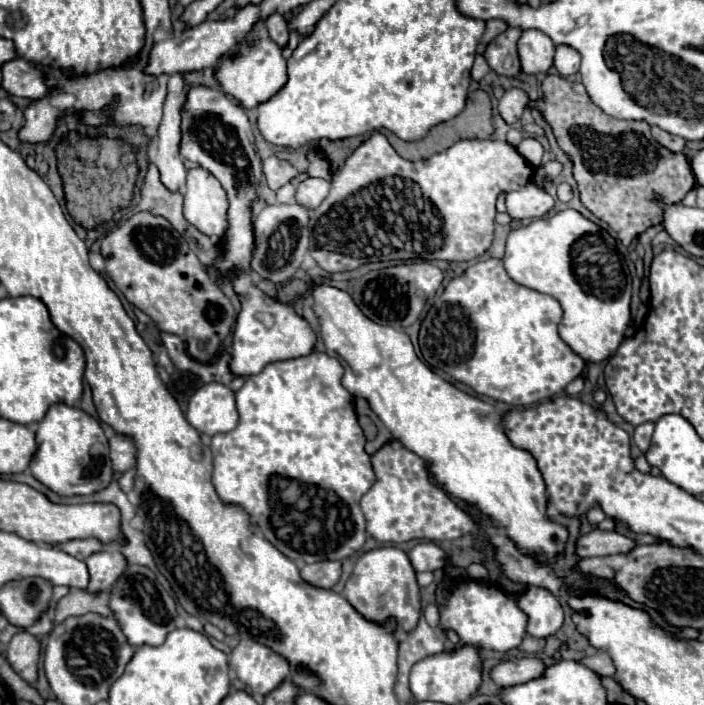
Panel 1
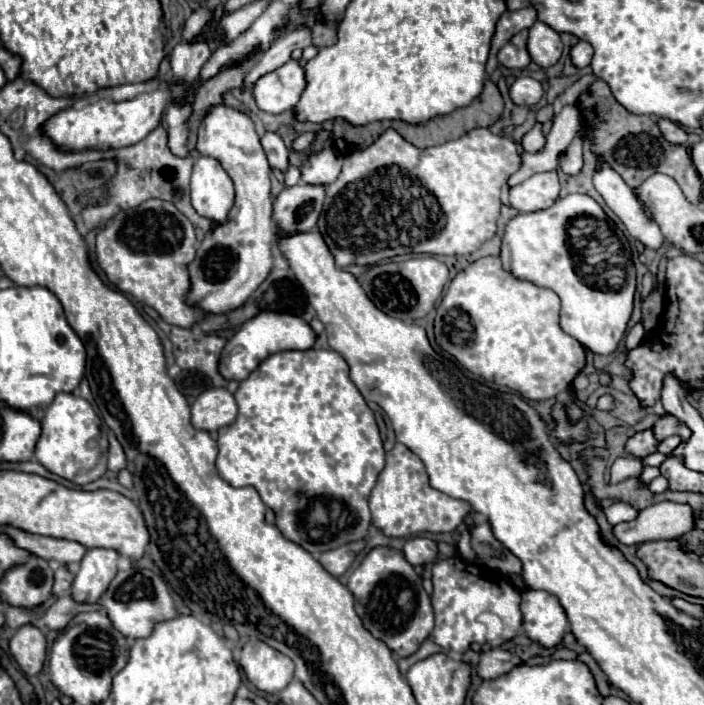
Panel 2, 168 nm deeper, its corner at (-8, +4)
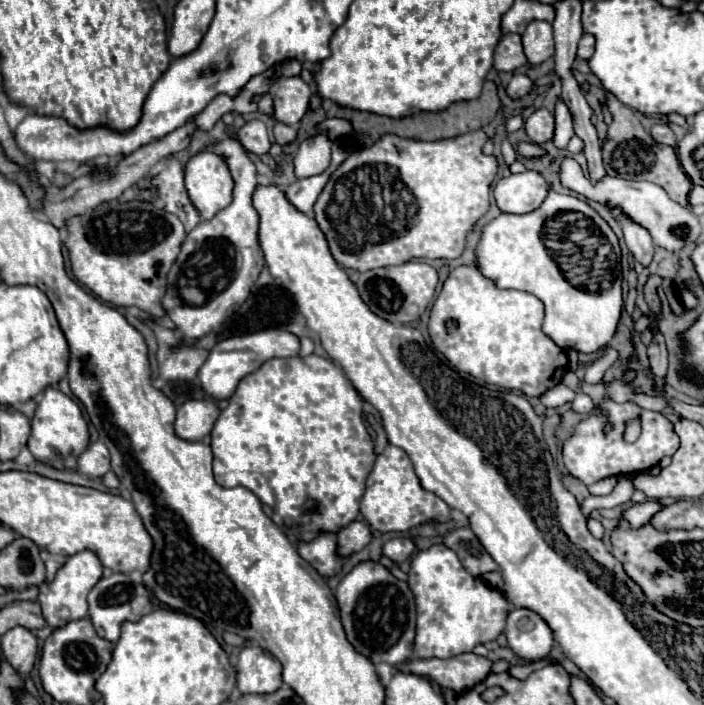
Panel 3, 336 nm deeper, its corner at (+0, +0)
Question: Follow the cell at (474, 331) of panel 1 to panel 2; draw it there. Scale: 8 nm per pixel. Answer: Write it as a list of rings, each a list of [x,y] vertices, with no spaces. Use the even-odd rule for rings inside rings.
[[[500,256],[472,262],[450,282],[436,308],[434,336],[457,364],[488,382],[508,386],[526,400],[546,400],[568,390],[586,364],[582,344],[560,328],[556,292],[520,280],[502,268]]]

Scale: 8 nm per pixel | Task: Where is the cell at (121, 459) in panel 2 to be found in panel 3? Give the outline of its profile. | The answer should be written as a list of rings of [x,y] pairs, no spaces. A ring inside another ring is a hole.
[[[92,442],[76,462],[76,472],[88,478],[100,478],[110,470],[110,452],[102,442]]]

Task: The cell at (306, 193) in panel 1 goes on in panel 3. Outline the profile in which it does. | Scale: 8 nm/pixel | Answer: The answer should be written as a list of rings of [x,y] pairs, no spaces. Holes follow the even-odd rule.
[[[318,134],[312,138],[306,138],[298,152],[294,154],[294,172],[298,178],[308,178],[314,174],[324,172],[324,168],[328,168],[328,160],[330,160],[330,152],[332,150],[332,142],[328,140],[328,136]]]

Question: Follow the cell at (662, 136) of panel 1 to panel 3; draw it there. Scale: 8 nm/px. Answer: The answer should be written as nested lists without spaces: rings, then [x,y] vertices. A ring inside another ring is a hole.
[[[654,124],[652,130],[650,130],[650,134],[652,134],[652,138],[654,138],[656,142],[660,142],[660,144],[676,146],[676,136],[674,136],[674,132],[670,130],[668,124]]]

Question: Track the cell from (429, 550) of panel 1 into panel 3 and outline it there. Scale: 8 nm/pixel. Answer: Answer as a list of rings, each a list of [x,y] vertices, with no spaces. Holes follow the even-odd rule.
[[[392,538],[392,540],[384,542],[382,548],[384,548],[384,556],[388,556],[394,562],[408,560],[416,550],[416,546],[410,538]]]

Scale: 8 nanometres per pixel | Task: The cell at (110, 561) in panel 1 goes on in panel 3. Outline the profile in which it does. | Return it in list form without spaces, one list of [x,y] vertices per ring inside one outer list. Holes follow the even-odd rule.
[[[84,550],[84,552],[78,552],[78,554],[70,556],[70,558],[66,560],[66,564],[60,566],[60,570],[58,570],[56,576],[54,576],[54,580],[48,584],[46,592],[40,592],[40,594],[38,594],[38,602],[40,602],[42,616],[44,616],[46,624],[52,626],[52,628],[54,628],[54,624],[56,624],[56,626],[62,624],[62,622],[56,618],[56,610],[58,610],[60,606],[70,608],[70,620],[80,620],[80,618],[84,618],[86,612],[88,612],[86,596],[88,596],[88,592],[94,588],[94,584],[96,584],[100,578],[102,578],[102,564],[100,564],[98,556],[96,556],[94,552]]]

